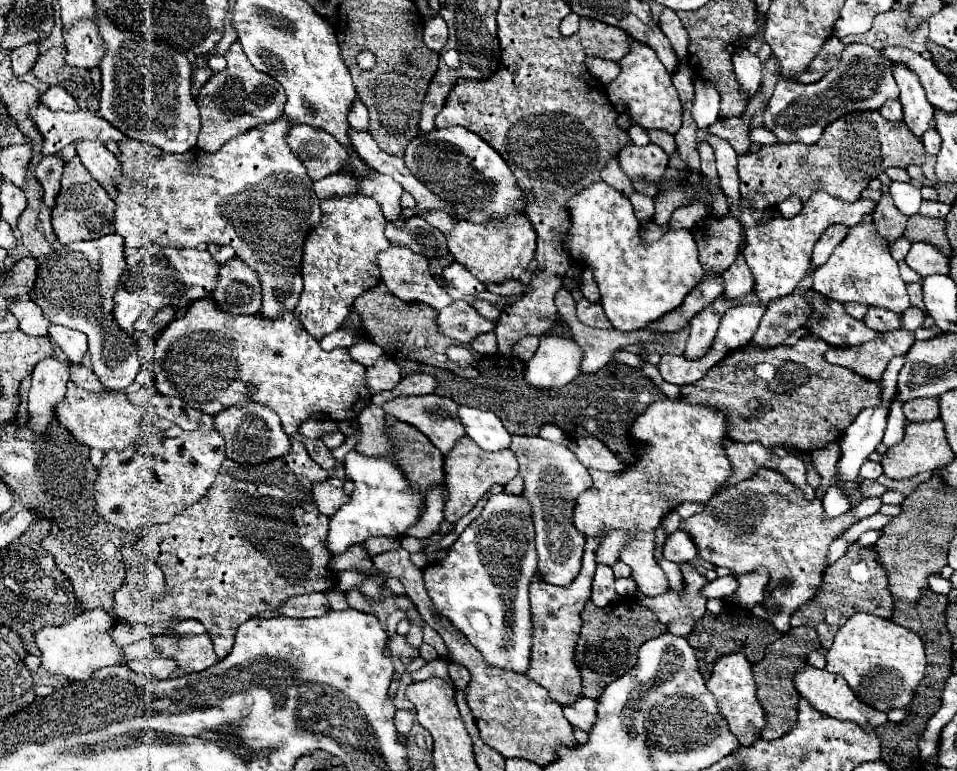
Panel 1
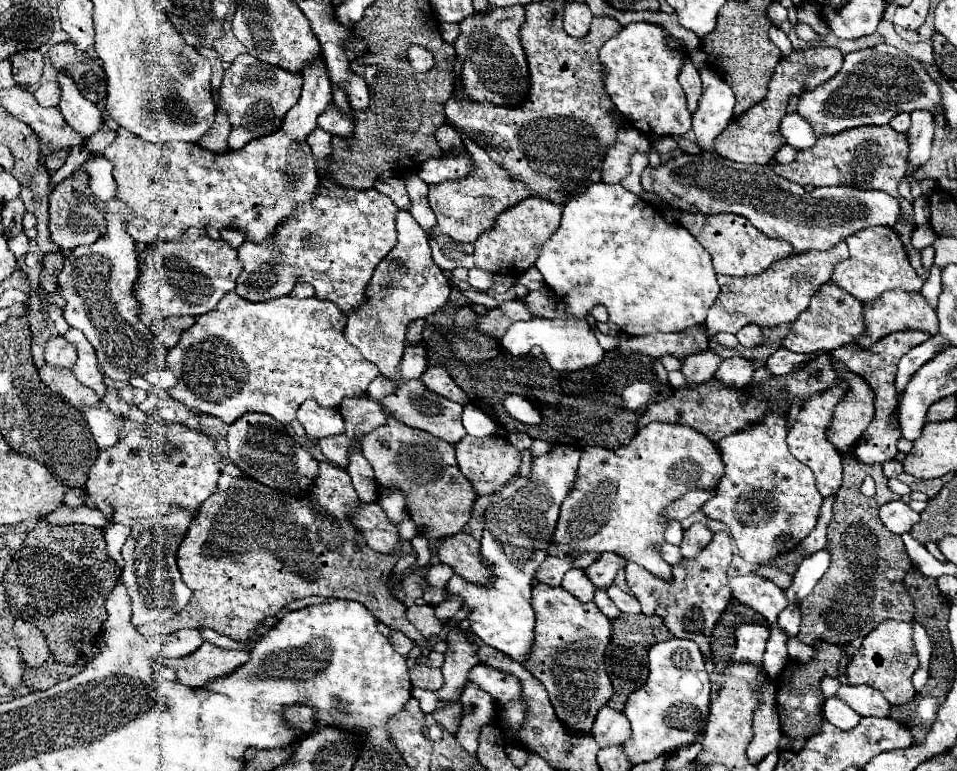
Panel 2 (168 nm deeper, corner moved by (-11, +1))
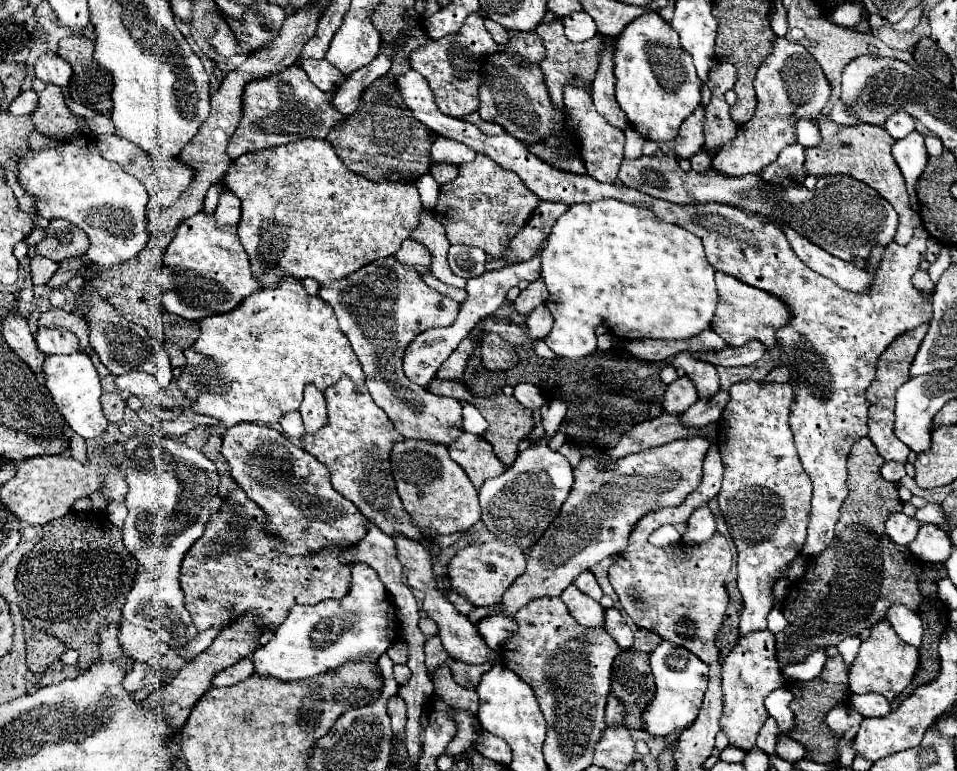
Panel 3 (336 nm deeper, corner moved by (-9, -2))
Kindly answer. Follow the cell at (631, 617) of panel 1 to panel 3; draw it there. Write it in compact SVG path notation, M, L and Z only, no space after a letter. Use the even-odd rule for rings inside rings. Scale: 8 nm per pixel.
M637 630L635 632L635 644L631 650L621 652L615 660L613 660L613 670L611 670L611 684L613 684L613 692L617 694L617 698L621 698L621 702L627 708L627 716L625 716L625 726L631 730L645 730L643 724L643 710L649 706L649 700L653 700L655 696L655 680L651 674L651 666L649 666L649 656L651 652L661 644L661 638L649 630Z

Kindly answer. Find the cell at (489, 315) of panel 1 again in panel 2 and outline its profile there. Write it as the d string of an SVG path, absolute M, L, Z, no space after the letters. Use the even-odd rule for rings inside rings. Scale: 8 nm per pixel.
M467 289L465 291L465 297L471 301L471 303L479 303L483 305L485 309L495 309L499 305L499 301L495 297L491 297L489 293L485 291L475 291L475 289Z

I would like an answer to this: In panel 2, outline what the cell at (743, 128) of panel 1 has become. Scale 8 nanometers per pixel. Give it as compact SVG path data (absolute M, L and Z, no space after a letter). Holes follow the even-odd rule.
M805 47L801 51L793 51L789 57L781 57L781 63L777 65L767 97L753 105L743 115L735 117L723 133L715 139L715 151L731 161L739 163L771 163L775 151L785 143L785 139L779 135L779 123L785 117L789 95L799 95L803 91L815 89L823 81L829 81L843 65L843 53L837 47Z

